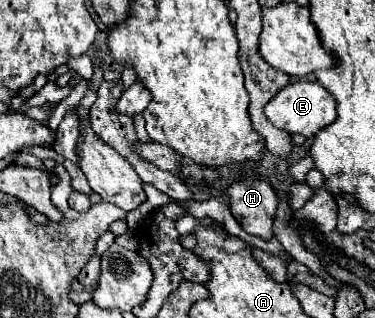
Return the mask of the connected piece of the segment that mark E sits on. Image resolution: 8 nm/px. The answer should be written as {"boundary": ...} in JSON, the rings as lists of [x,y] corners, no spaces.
{"boundary":[[[297,81],[297,83],[285,85],[285,89],[281,89],[265,105],[265,115],[277,129],[283,129],[287,133],[301,133],[307,139],[311,139],[319,129],[335,121],[337,117],[335,109],[337,109],[335,99],[331,97],[331,93],[327,93],[327,89],[323,89],[323,85],[319,85],[317,81]]]}

